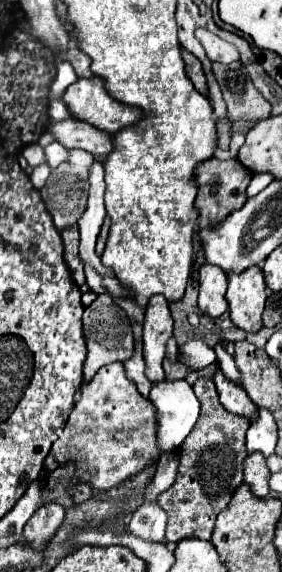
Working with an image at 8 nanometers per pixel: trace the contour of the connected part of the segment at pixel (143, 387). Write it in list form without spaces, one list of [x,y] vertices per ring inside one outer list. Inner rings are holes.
[[[135,340],[135,350],[133,350],[133,356],[125,362],[125,370],[127,370],[127,376],[137,384],[137,390],[141,392],[141,396],[147,398],[153,384],[145,376],[145,362],[143,362],[143,354],[141,354],[141,340]]]

